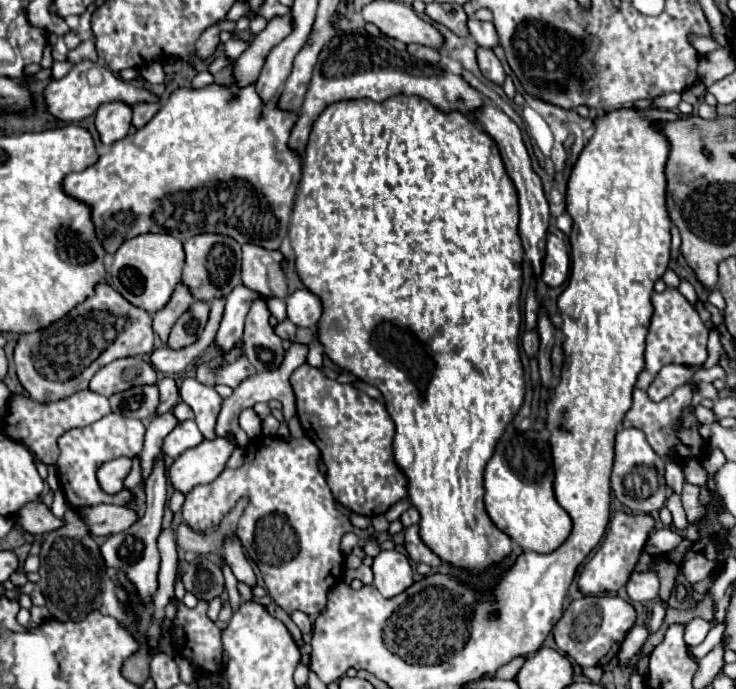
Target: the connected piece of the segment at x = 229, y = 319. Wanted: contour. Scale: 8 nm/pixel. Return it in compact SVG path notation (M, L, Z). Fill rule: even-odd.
M238 284L226 298L226 310L224 310L224 318L222 324L218 328L216 334L216 346L224 352L228 352L240 338L242 338L242 328L244 328L244 320L246 314L252 306L254 300L262 298L258 292L246 288L244 284Z

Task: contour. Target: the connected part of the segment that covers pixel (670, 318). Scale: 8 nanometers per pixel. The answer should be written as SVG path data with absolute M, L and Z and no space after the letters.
M666 288L664 292L652 294L652 322L648 328L646 338L646 368L638 376L638 386L646 390L658 370L666 364L684 364L684 366L702 366L708 358L706 342L708 342L708 328L700 320L694 306L678 292L678 288Z

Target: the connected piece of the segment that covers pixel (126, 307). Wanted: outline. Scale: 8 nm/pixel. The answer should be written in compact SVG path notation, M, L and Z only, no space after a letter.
M104 280L96 284L94 296L72 308L62 320L48 328L22 334L14 348L16 374L28 396L38 402L54 402L86 390L92 376L106 364L126 356L144 356L154 350L152 314L130 304Z

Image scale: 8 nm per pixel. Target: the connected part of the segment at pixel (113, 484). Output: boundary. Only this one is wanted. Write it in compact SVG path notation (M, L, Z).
M116 458L116 460L102 464L98 470L98 482L100 482L102 490L108 494L116 494L120 488L124 488L124 484L120 484L120 482L124 482L130 468L132 468L130 458Z

